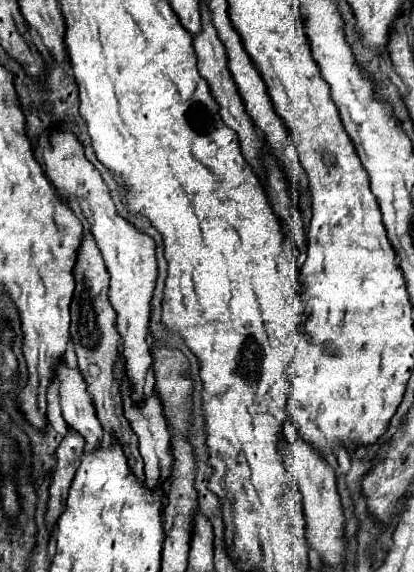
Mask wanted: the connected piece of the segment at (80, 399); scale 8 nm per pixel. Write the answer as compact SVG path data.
M60 359L58 379L62 381L60 387L60 403L62 403L62 417L66 419L68 427L80 431L86 439L86 451L92 451L104 441L104 429L96 415L94 399L88 393L88 383L78 367L70 367L66 359Z

